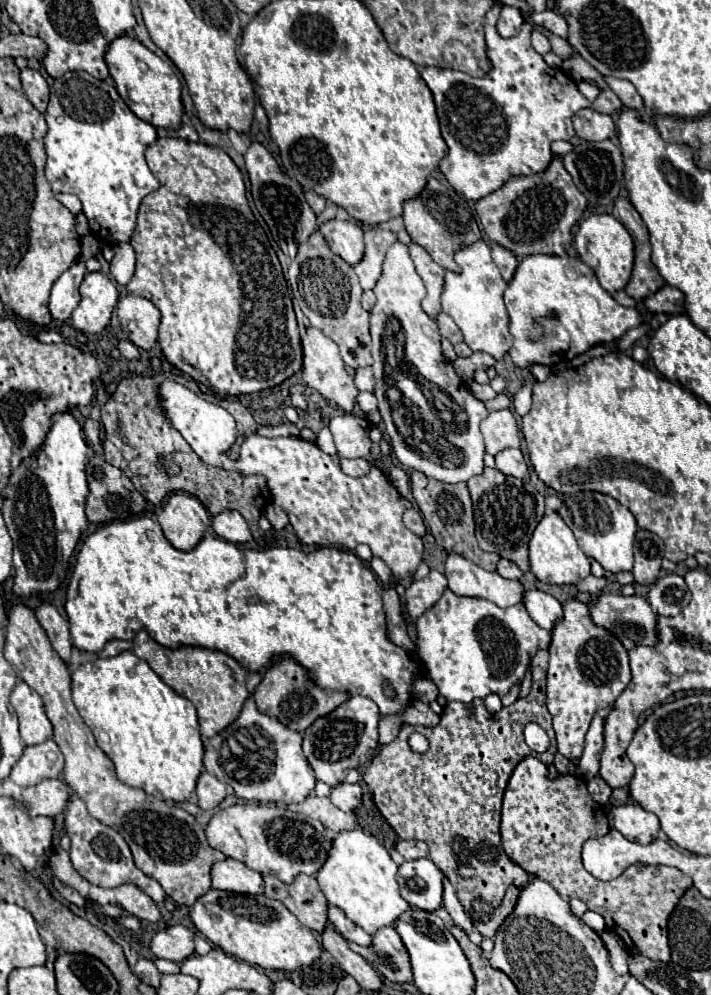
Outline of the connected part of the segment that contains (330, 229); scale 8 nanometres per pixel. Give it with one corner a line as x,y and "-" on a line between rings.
328,220
320,226
320,232
328,248
344,258
350,266
356,266
364,256
364,238
362,228
354,220

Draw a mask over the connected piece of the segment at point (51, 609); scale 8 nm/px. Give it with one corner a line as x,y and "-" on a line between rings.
42,604
36,608
36,618
40,626
46,630
54,650
62,660
70,660
72,654
72,642
70,642
70,632
68,632
68,622
60,616
54,604

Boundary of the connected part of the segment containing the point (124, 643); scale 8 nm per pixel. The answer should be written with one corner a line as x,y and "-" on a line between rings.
110,640
106,646
104,646
104,650
100,652
100,656
102,658
110,658
110,656
118,656
120,652
124,652
126,650
132,650
133,643
128,642
128,640

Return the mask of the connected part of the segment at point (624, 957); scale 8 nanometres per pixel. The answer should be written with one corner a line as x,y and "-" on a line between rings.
614,932
602,934
602,940
604,940
606,948
608,948
610,962
616,973
620,975
627,974
629,972
629,953
628,950
624,948
624,942
622,942

